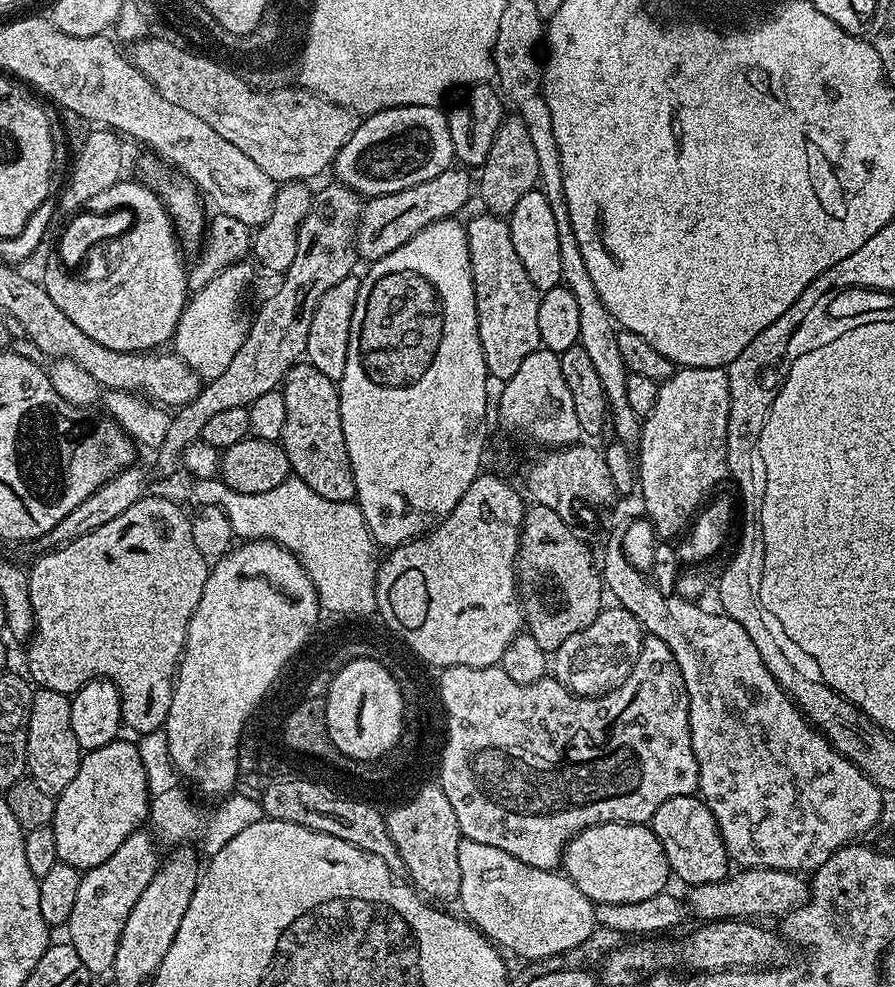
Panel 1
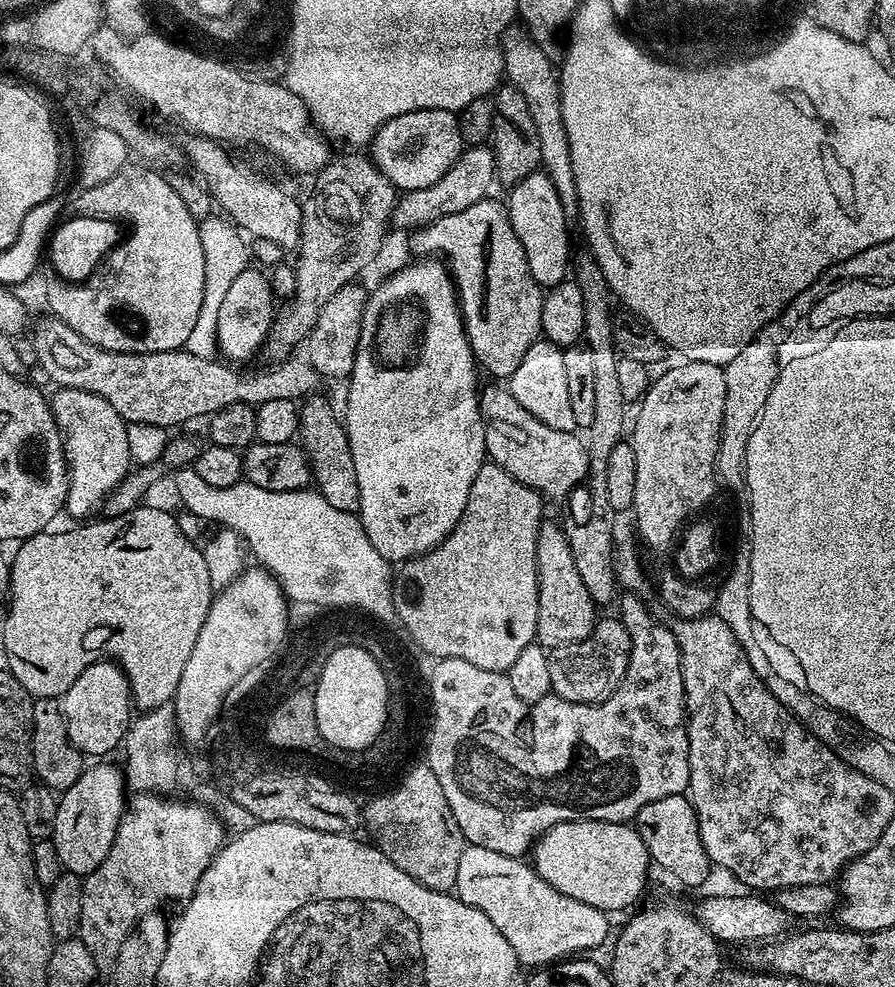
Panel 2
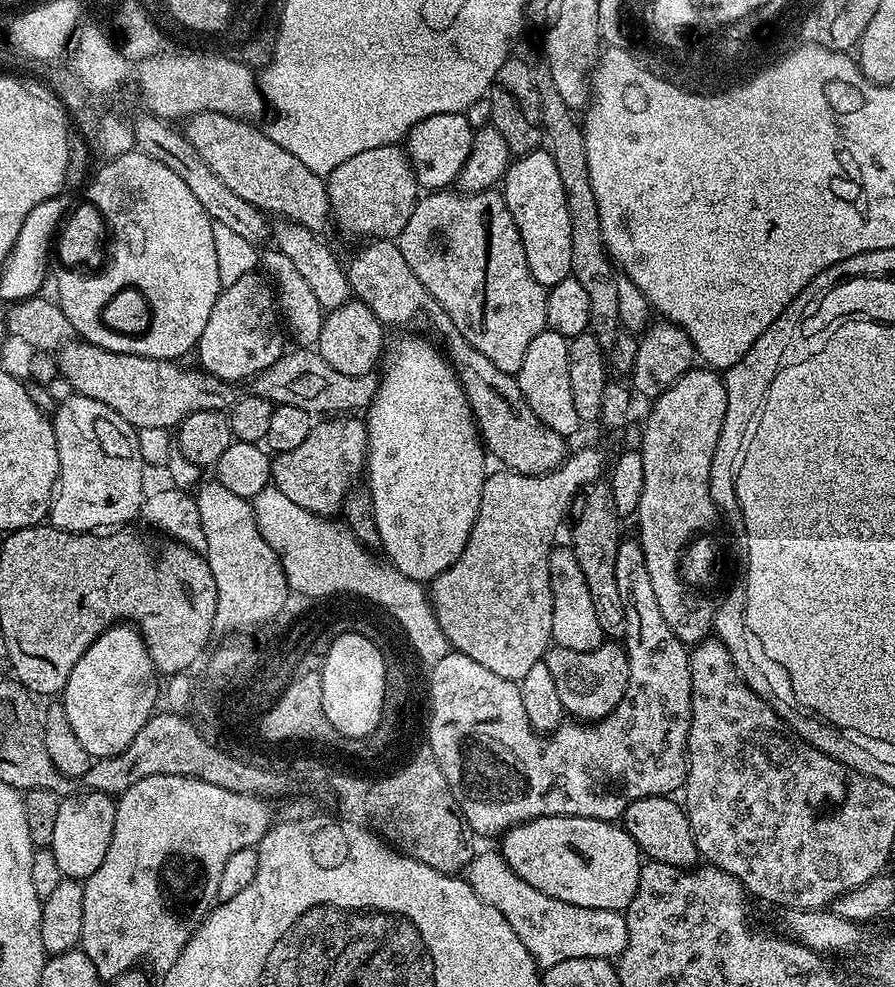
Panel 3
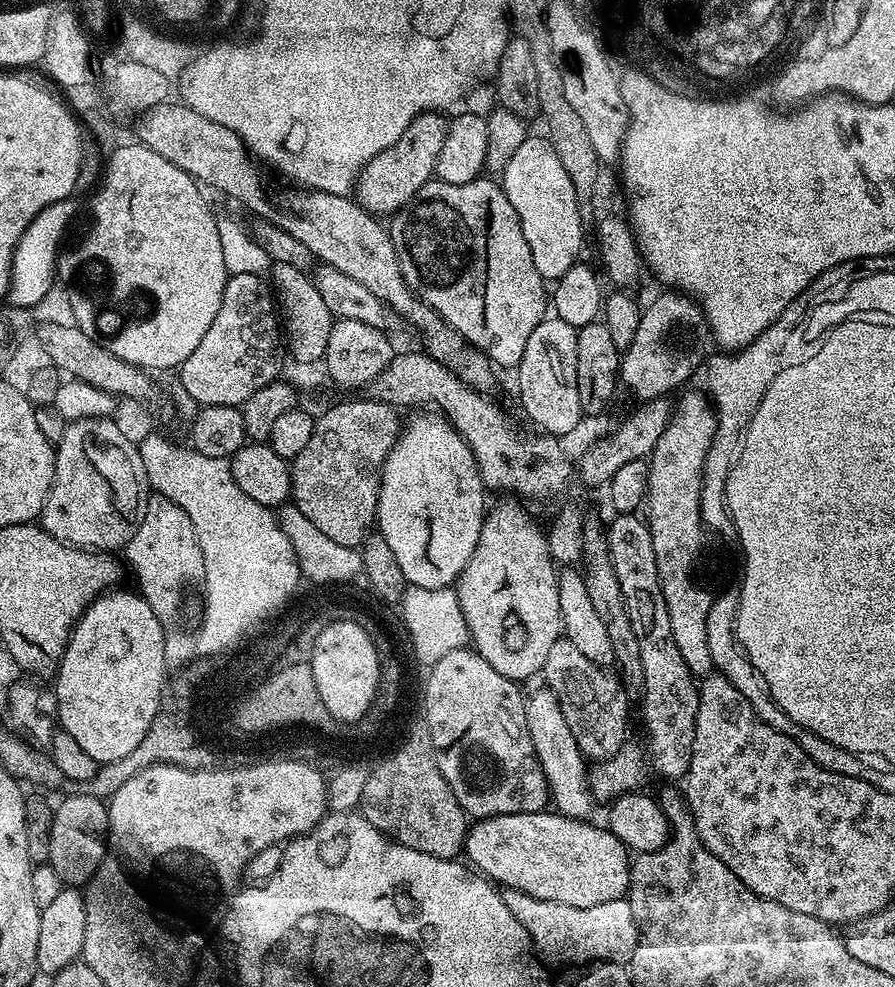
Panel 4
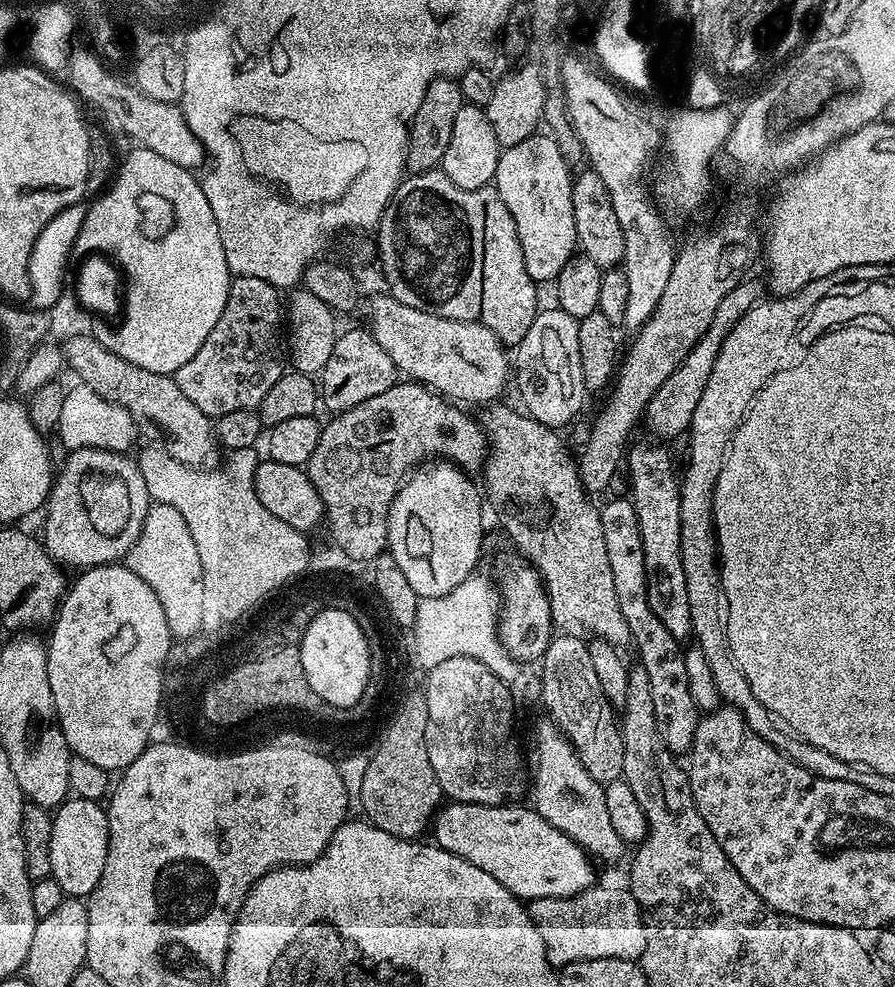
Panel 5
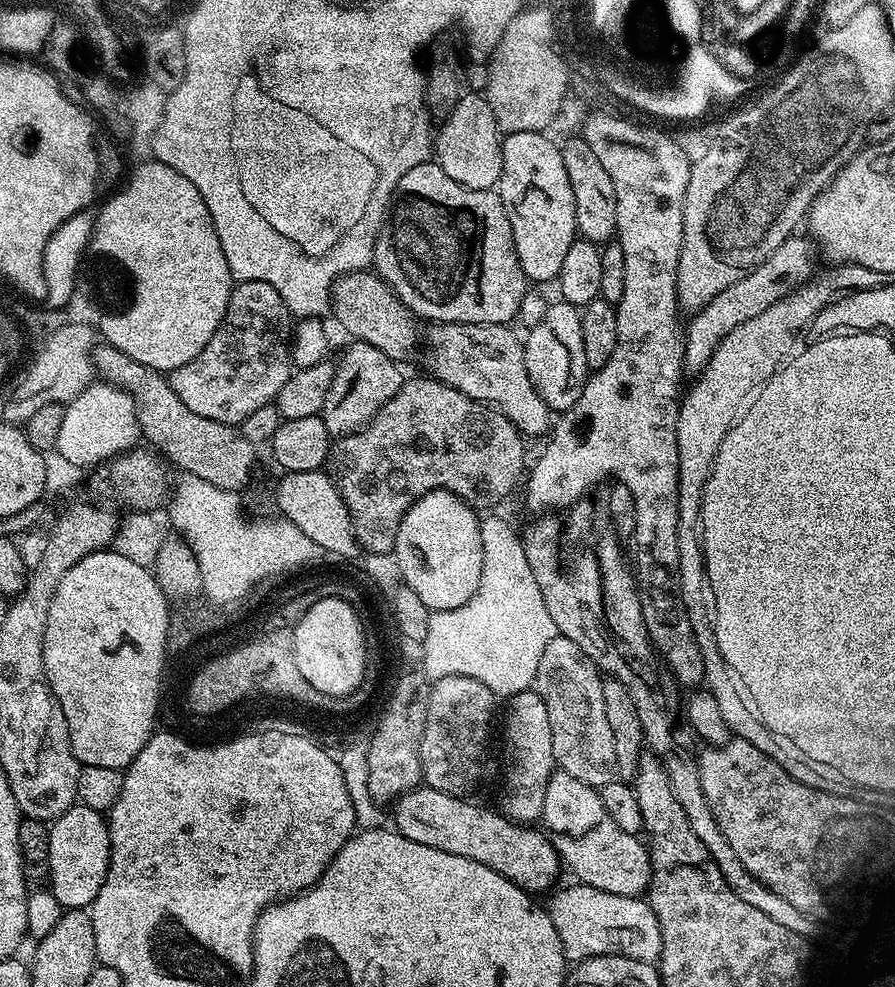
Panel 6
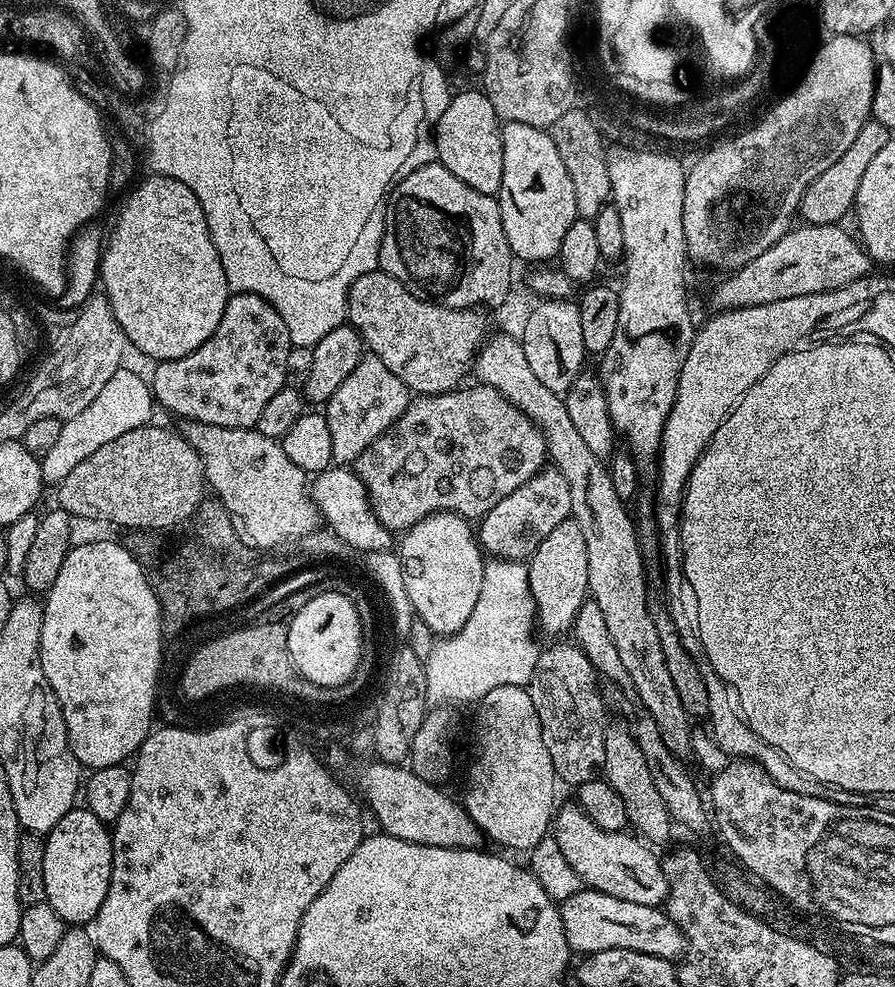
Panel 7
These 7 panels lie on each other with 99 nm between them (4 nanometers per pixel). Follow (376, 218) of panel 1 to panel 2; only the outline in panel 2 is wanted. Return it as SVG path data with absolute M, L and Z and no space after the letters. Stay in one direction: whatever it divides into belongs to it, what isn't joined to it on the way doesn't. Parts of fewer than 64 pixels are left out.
M468 146L461 152L460 156L434 182L434 186L426 186L422 190L403 193L396 201L396 208L392 212L391 223L400 228L415 230L426 227L430 222L438 218L446 218L446 214L458 214L458 210L467 210L469 206L474 206L474 202L485 199L488 192L496 180L496 163L491 147L488 146Z

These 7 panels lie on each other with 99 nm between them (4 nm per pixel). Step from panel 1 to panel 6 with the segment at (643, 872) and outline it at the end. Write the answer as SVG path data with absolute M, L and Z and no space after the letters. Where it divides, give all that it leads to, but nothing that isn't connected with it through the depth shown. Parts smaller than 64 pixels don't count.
M427 786L399 793L395 804L395 831L410 838L410 842L422 842L422 846L434 846L446 850L446 854L458 854L458 858L482 862L482 866L490 866L490 870L502 874L502 878L514 882L529 894L547 893L553 887L551 884L556 875L562 872L556 847L539 827L517 824L495 807L483 808L480 804L471 804L464 796L451 796Z

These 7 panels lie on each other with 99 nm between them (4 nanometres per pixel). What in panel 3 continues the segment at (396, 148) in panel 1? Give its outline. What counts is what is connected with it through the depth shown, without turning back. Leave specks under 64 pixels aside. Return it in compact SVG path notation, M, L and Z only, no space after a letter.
M463 112L434 114L409 130L406 137L406 155L421 189L444 190L455 185L462 166L466 166L466 158L470 158L473 131L467 115Z

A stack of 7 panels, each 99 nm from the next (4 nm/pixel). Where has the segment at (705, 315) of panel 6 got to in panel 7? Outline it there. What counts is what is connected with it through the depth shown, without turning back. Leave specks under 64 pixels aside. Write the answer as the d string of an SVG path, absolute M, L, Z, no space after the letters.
M801 223L789 228L770 250L725 275L728 277L712 292L713 309L728 312L732 308L838 290L850 282L863 280L873 271L874 261L864 251L863 243L853 233L852 236L840 224Z

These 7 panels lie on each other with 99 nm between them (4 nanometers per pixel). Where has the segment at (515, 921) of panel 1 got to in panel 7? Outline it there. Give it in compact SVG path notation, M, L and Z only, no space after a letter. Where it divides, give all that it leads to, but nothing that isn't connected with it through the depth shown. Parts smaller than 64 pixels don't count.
M581 890L563 901L559 909L562 930L566 930L566 942L573 953L638 950L670 961L684 955L686 945L682 930L668 917L663 907L638 906L638 902L622 902L622 898L614 898L610 894Z

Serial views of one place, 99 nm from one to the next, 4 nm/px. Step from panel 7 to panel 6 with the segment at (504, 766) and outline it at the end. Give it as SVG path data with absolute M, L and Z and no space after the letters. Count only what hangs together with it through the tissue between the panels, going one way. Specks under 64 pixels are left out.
M529 690L520 692L507 701L508 713L504 716L504 724L508 729L504 732L504 740L508 743L508 769L504 772L504 789L500 792L499 811L517 824L531 825L540 820L542 798L546 796L546 782L554 771L552 743L550 742L550 718L546 714L546 702L542 702L539 692Z

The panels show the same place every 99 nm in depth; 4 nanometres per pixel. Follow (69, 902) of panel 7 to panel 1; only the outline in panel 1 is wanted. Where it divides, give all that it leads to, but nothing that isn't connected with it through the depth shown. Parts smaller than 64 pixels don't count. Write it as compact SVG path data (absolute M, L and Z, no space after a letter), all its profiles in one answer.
M117 738L106 746L85 751L74 782L56 796L50 827L54 830L60 863L81 870L98 866L149 819L150 793L145 767L137 745L124 739Z

